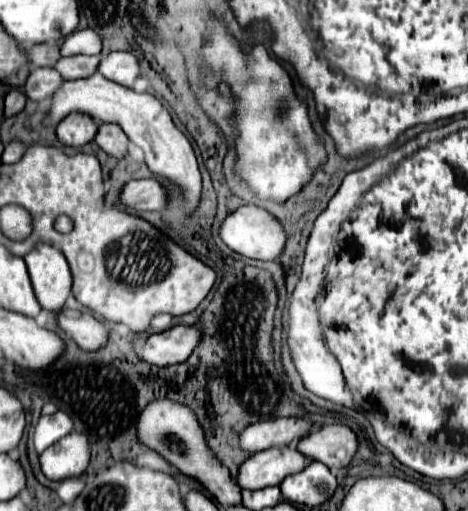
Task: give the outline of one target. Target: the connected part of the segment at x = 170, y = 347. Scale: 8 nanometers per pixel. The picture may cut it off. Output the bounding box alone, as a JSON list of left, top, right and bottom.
[133,326,199,366]

